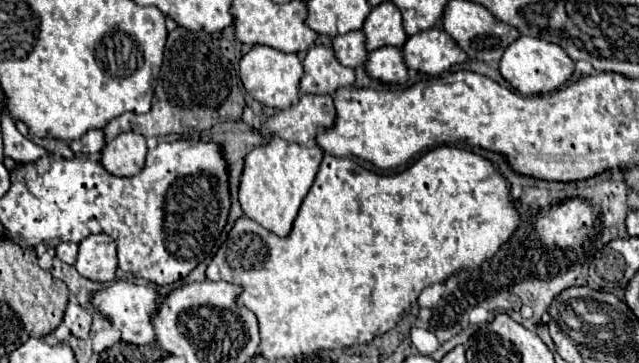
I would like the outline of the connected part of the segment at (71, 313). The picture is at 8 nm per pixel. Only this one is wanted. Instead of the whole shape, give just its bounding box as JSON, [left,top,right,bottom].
[64,301,92,339]

